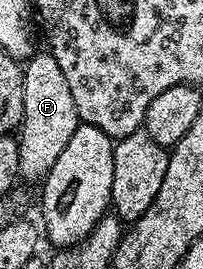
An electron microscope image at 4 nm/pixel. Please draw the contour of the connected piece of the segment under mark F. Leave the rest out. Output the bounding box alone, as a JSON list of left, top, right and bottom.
[17,50,80,181]

